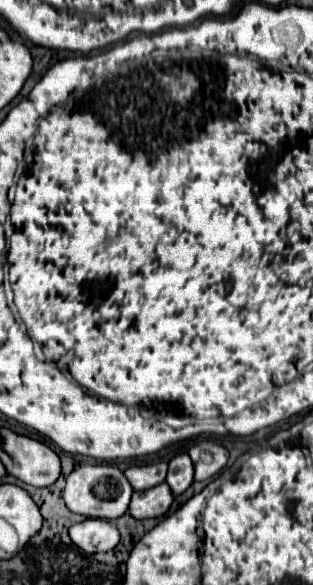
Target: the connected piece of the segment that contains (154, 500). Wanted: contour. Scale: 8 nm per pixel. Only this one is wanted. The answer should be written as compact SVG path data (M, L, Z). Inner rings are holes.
M164 482L158 484L156 488L150 488L148 492L134 492L130 502L130 514L138 520L156 518L166 514L172 502L174 502L174 494L170 486Z

